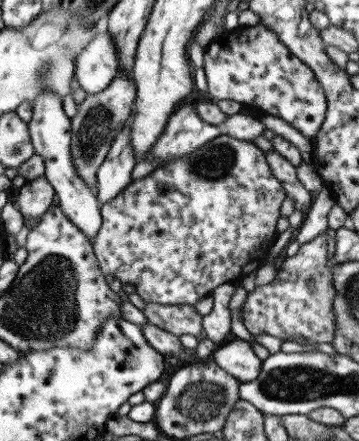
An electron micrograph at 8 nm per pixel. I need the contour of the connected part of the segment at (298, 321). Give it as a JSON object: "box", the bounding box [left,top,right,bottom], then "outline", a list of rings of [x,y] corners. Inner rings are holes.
{"box":[242,231,337,343],"outline":[[[324,231],[304,243],[296,255],[282,261],[272,283],[256,286],[247,293],[242,307],[242,321],[251,334],[268,333],[282,341],[292,341],[294,335],[299,335],[311,343],[333,343],[337,332],[333,308],[337,294],[333,284],[333,266],[336,262],[328,259],[327,239]]]}

